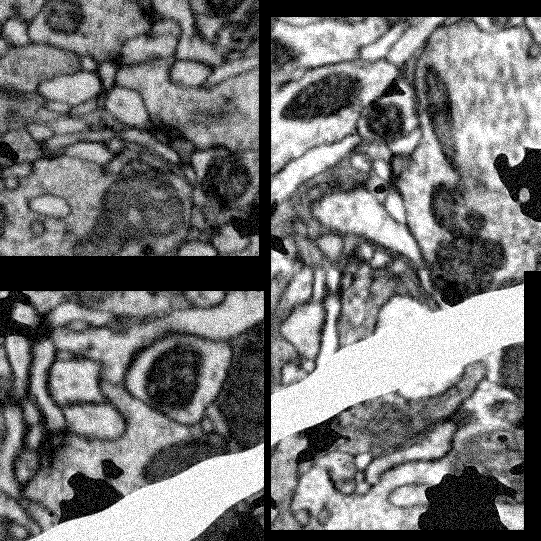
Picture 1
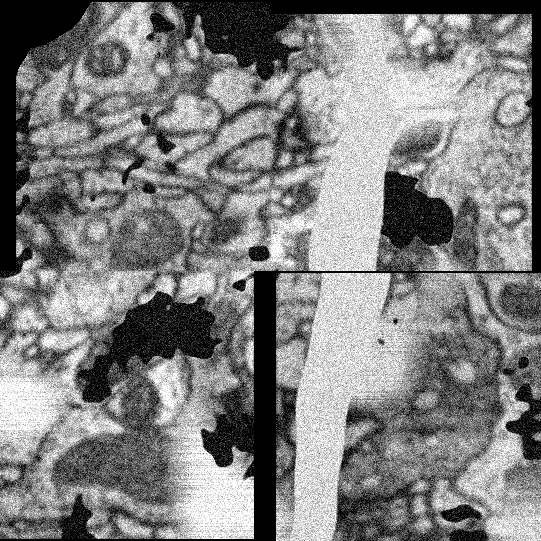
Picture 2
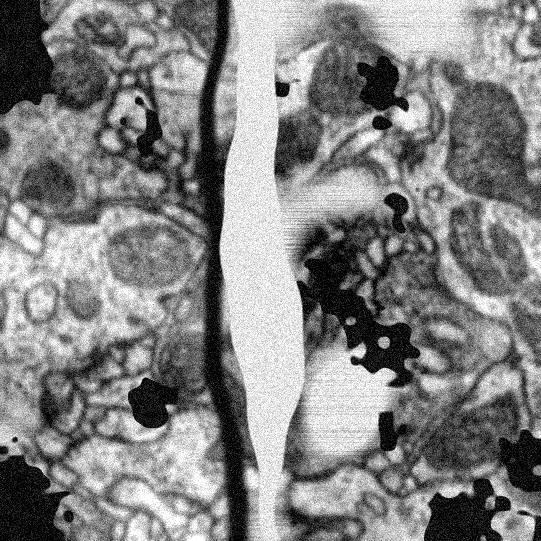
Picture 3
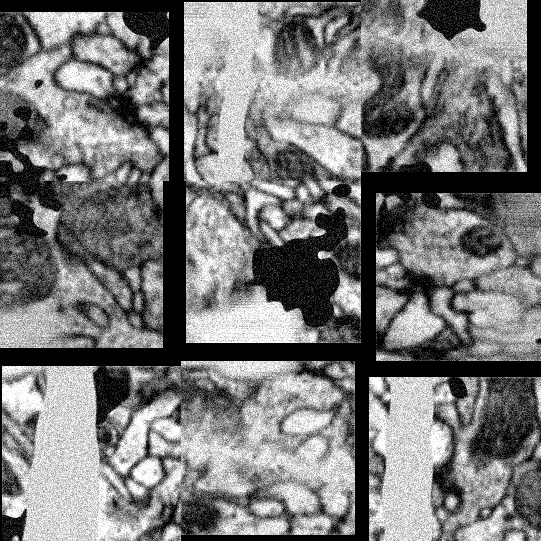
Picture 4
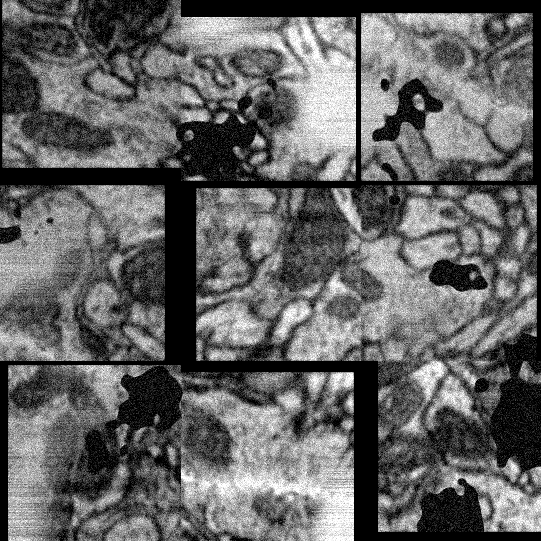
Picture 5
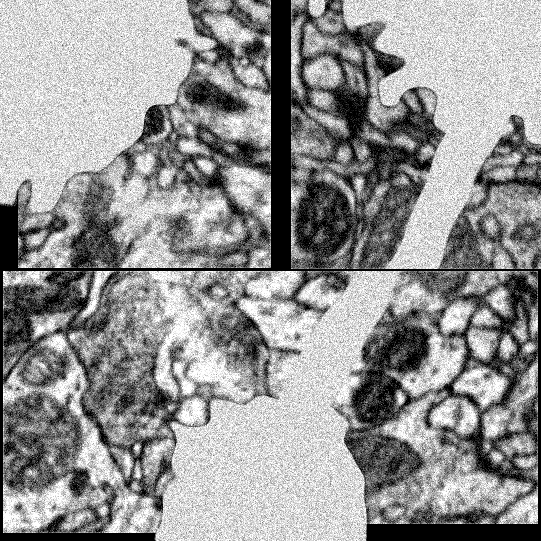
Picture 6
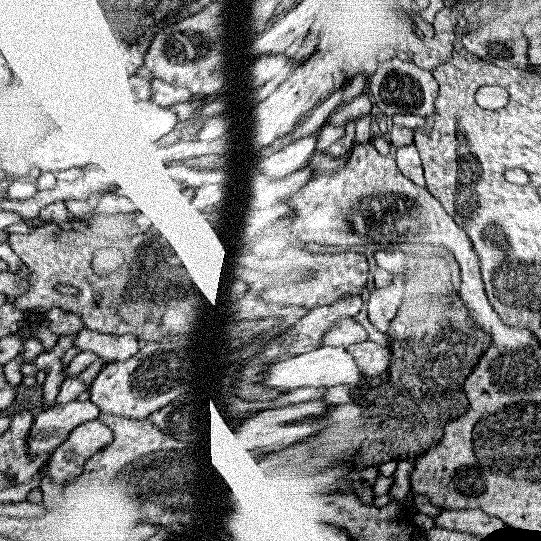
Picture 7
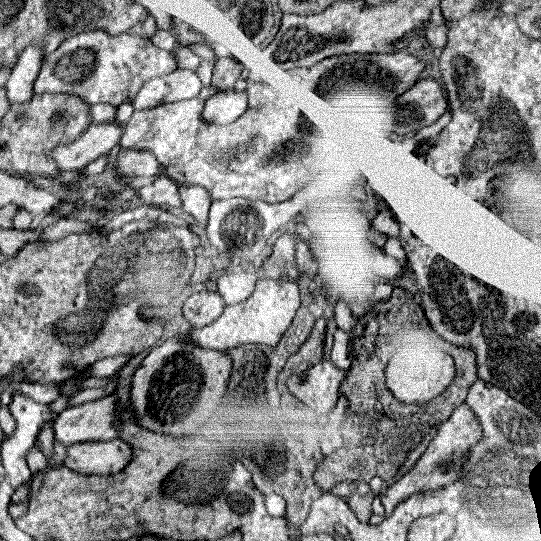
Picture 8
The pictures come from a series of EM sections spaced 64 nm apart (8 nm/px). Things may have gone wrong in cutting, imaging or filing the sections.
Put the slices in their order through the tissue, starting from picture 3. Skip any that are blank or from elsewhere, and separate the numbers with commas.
3, 5, 8, 1, 4, 6, 7, 2

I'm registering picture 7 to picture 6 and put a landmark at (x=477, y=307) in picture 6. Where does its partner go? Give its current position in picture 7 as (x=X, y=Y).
(x=98, y=346)

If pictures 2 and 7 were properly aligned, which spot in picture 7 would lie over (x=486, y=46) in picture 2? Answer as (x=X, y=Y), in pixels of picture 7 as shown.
(x=454, y=33)

